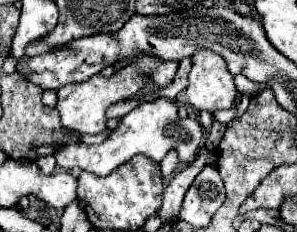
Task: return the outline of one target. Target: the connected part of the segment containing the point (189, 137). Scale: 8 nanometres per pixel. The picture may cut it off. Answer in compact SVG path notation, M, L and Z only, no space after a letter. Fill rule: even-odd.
M155 99L149 103L139 105L125 117L121 117L117 129L99 145L81 145L81 143L67 143L61 146L54 154L57 165L61 169L81 167L83 171L95 173L95 175L109 175L113 169L117 169L121 163L129 161L135 155L151 157L151 161L159 163L169 151L177 151L179 161L183 165L191 165L199 155L199 137L201 137L201 125L197 119L185 117L179 119L177 105L169 99Z

